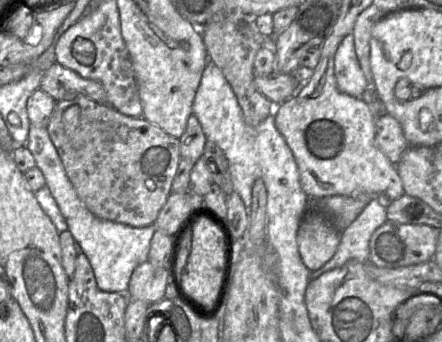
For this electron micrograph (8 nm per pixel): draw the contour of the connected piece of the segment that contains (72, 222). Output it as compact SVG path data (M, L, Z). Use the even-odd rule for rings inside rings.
M30 125L25 145L41 170L51 195L55 199L68 231L82 248L93 269L96 284L101 291L126 293L134 269L148 261L151 239L156 231L154 224L146 227L131 227L122 223L103 220L92 214L78 196L69 180L58 152L52 143L47 128Z

